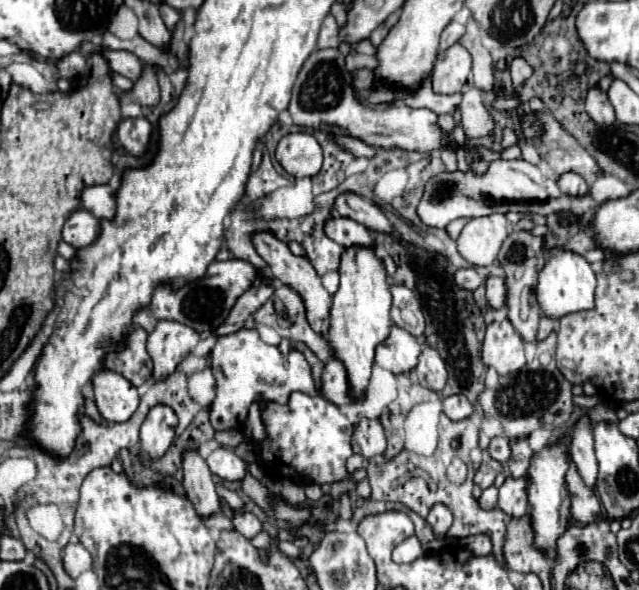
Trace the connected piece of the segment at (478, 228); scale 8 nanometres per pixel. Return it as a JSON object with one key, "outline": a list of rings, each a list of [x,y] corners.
{"outline":[[[487,215],[481,219],[471,219],[463,227],[457,239],[457,249],[461,257],[467,259],[471,265],[491,265],[505,237],[507,237],[505,215]]]}

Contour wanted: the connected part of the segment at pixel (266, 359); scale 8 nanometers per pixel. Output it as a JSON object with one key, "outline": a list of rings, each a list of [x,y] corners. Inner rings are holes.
{"outline":[[[239,329],[231,335],[217,337],[217,343],[211,349],[209,357],[211,357],[213,375],[217,379],[217,397],[209,409],[211,425],[215,431],[239,427],[247,417],[251,401],[257,399],[259,393],[263,405],[269,401],[287,403],[289,393],[293,391],[317,395],[311,369],[305,357],[295,349],[291,349],[289,355],[281,355],[277,347],[271,347],[261,341],[255,329]]]}

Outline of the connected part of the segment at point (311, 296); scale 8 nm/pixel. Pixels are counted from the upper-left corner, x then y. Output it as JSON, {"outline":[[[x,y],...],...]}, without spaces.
{"outline":[[[255,231],[253,233],[253,245],[257,249],[257,253],[267,261],[267,265],[271,267],[271,273],[277,281],[281,283],[289,283],[289,287],[293,287],[303,299],[305,299],[305,307],[307,307],[307,319],[313,327],[313,331],[317,331],[319,335],[327,337],[329,331],[329,311],[331,311],[331,295],[327,293],[327,289],[321,285],[321,279],[317,277],[313,265],[307,261],[307,257],[295,257],[287,245],[283,241],[279,241],[275,237],[273,231]]]}

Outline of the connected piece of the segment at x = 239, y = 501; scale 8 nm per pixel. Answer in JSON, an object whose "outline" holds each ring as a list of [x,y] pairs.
{"outline":[[[217,485],[217,493],[231,505],[231,509],[235,509],[235,511],[243,511],[243,507],[245,507],[245,499],[243,499],[241,493],[229,491],[229,489],[225,489],[223,485]]]}

